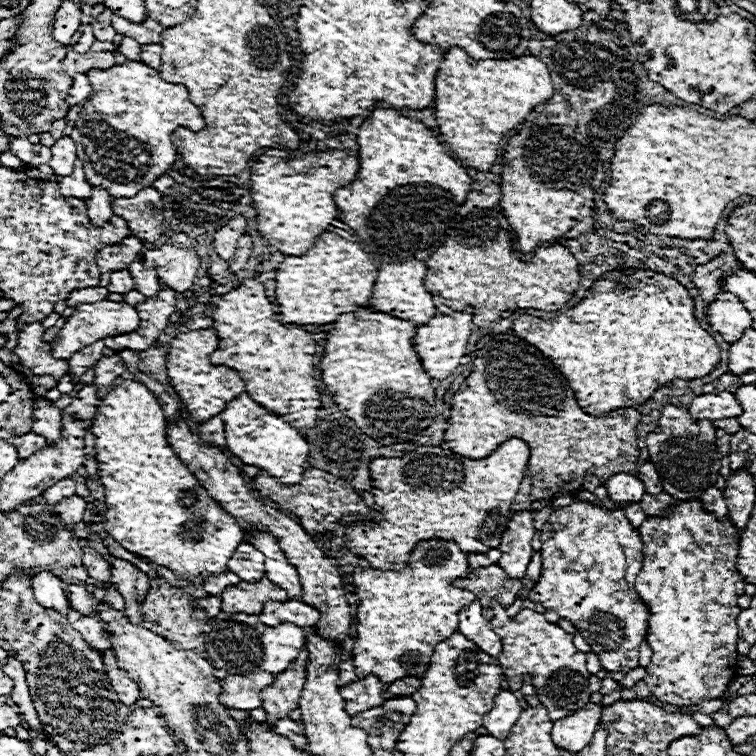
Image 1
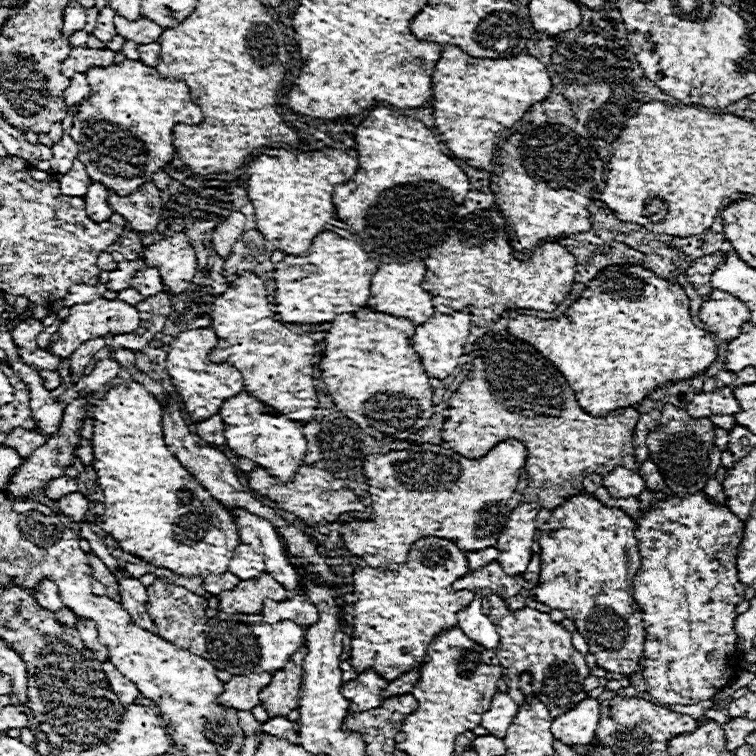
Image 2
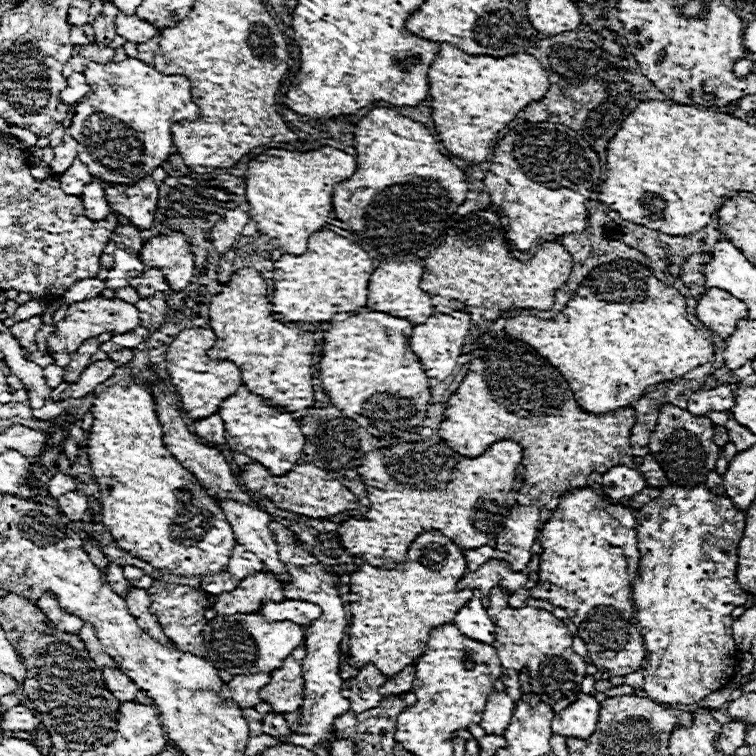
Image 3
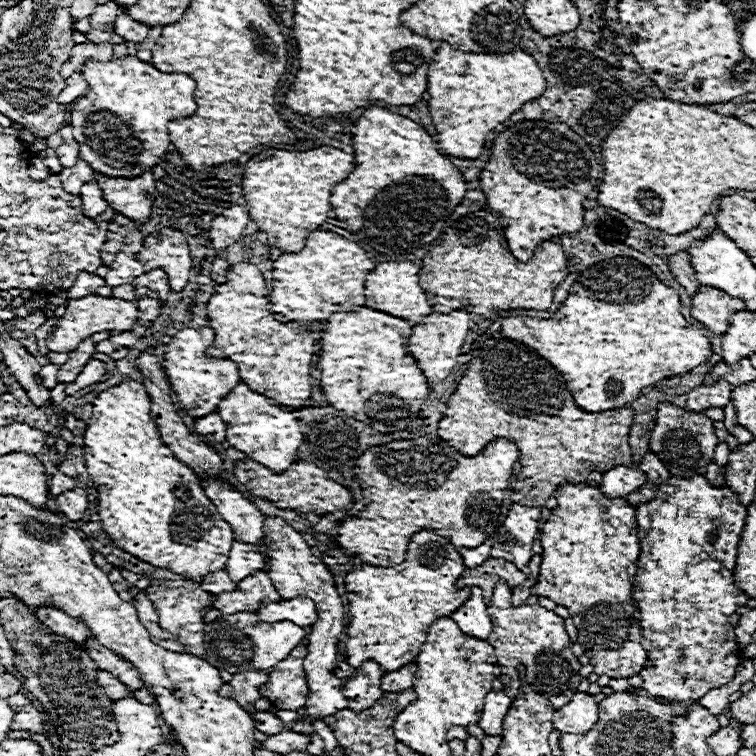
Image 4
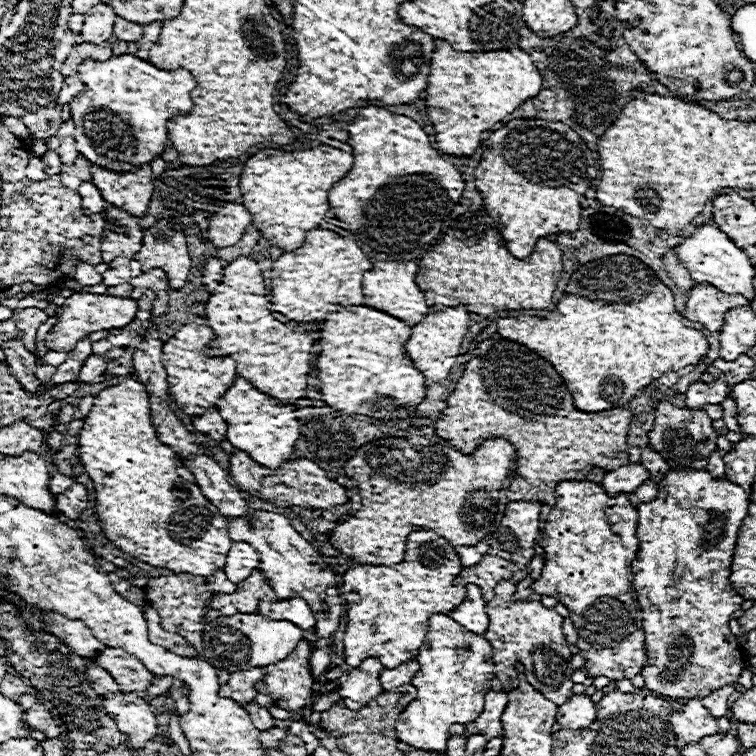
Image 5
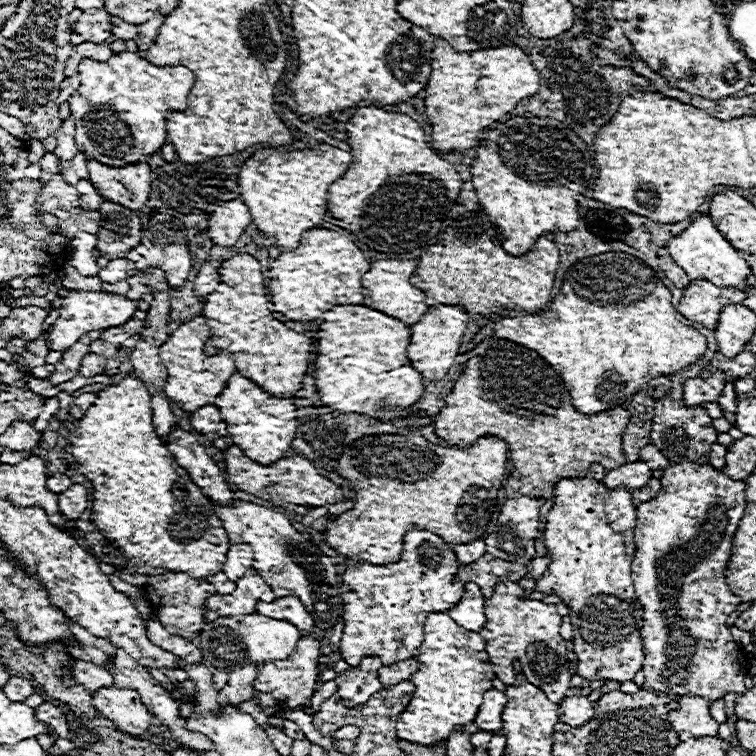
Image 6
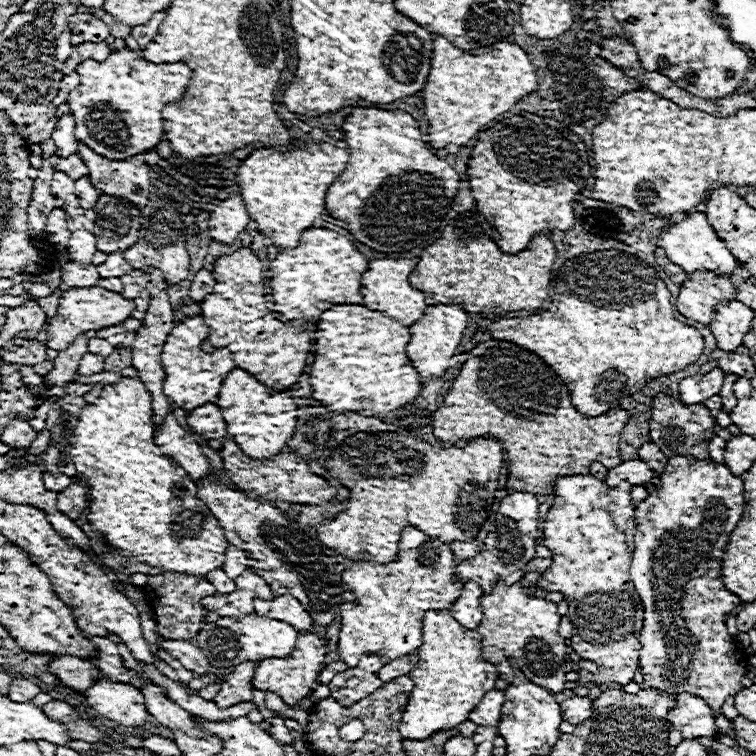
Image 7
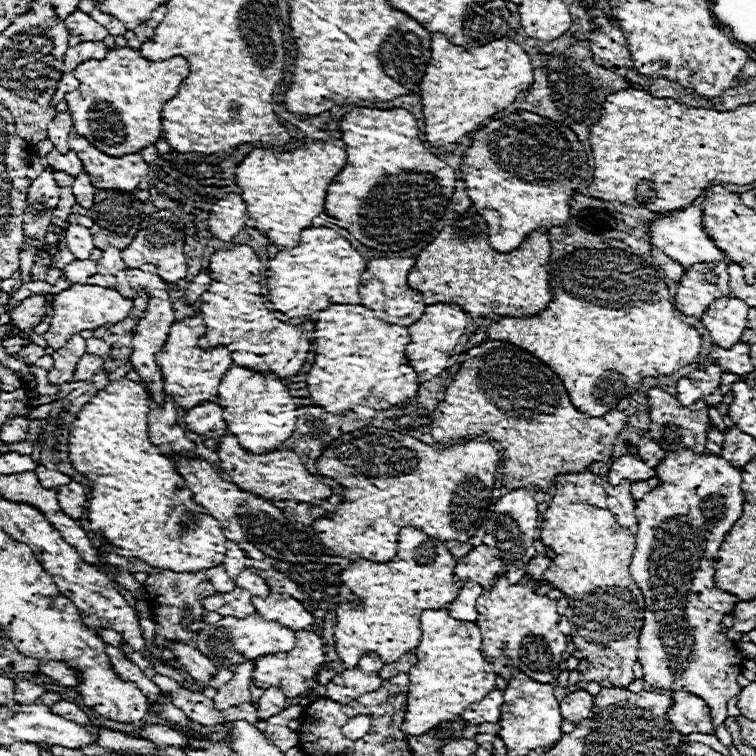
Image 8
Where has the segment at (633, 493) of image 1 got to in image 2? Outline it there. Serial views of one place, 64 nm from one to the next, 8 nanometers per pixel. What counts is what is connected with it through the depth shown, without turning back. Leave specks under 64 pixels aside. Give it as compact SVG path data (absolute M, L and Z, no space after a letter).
M614 468L612 474L604 476L604 488L608 488L612 498L636 498L646 490L646 482L628 468Z

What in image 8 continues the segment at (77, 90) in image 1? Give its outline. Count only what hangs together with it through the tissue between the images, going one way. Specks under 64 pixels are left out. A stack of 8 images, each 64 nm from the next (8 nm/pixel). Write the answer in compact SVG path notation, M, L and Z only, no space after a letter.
M71 73L62 74L60 80L58 80L58 88L56 88L56 92L54 92L50 104L56 106L60 100L64 100L64 94L66 94L66 92L72 92L76 86L79 86L79 81L76 80Z

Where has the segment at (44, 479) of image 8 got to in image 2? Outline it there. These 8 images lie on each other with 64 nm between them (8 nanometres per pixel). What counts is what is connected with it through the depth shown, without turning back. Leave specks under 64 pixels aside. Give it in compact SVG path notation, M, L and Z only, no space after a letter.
M58 476L56 480L48 482L48 488L44 490L44 496L48 496L50 500L58 500L60 496L66 496L68 492L76 492L78 486L74 482L74 478L68 476Z

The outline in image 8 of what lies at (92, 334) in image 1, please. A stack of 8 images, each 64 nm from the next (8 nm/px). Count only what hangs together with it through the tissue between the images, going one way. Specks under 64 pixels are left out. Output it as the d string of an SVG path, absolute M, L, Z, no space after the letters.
M72 284L68 290L62 290L54 296L54 316L50 318L50 328L44 334L50 348L58 350L66 344L66 340L72 334L78 334L82 330L96 330L102 324L116 324L124 318L128 318L132 310L132 300L124 298L114 288L102 288L92 284Z

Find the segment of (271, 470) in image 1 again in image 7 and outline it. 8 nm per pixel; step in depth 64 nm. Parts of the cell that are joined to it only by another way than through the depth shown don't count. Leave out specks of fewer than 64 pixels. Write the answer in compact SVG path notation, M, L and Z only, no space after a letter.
M234 368L228 374L228 380L224 380L224 388L220 388L220 396L216 398L216 404L222 408L224 420L228 424L228 434L236 440L244 454L256 460L272 458L274 454L282 452L286 442L296 432L296 420L280 418L284 412L298 408L288 392L272 390L266 384L260 384L260 380L256 380L242 368Z

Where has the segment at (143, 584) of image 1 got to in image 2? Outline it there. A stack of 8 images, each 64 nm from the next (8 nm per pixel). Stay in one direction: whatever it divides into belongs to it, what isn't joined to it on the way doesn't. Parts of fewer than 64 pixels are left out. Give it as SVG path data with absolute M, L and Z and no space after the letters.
M120 572L118 584L120 584L118 590L120 590L120 596L122 596L122 606L132 616L132 620L140 628L144 628L148 632L156 632L156 624L154 624L154 620L146 612L148 596L146 596L146 588L140 584L140 580L130 578L124 572Z

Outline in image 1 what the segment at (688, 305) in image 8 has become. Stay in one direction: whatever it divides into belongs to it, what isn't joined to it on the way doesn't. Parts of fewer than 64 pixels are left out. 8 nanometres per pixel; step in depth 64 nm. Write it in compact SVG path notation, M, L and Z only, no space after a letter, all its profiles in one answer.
M720 292L714 302L710 302L704 310L704 320L710 324L710 328L724 336L726 342L740 340L746 328L752 326L750 312L744 308L744 304L738 300L738 296L730 292Z

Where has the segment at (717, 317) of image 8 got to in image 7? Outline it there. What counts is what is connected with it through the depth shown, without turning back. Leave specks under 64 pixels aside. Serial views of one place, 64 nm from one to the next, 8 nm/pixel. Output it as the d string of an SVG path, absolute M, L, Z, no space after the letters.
M724 300L716 306L716 316L712 316L712 324L708 324L714 334L716 346L724 352L734 352L742 346L744 334L750 330L750 322L754 318L754 310L738 300Z

